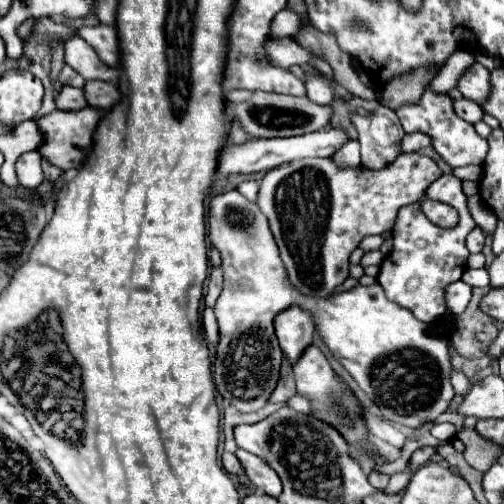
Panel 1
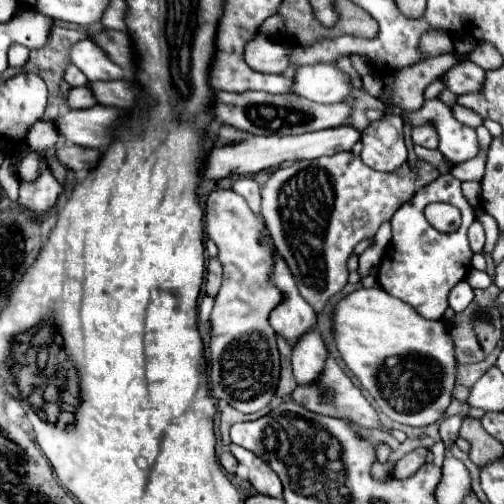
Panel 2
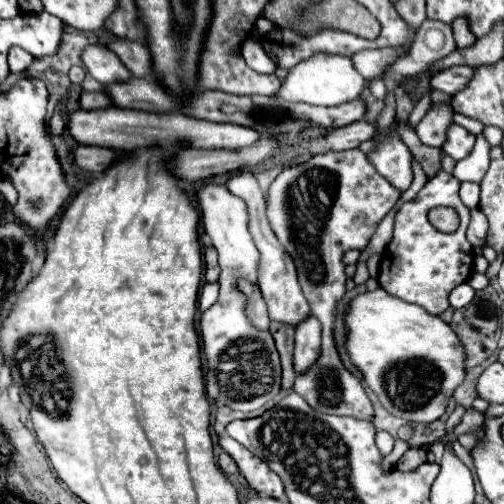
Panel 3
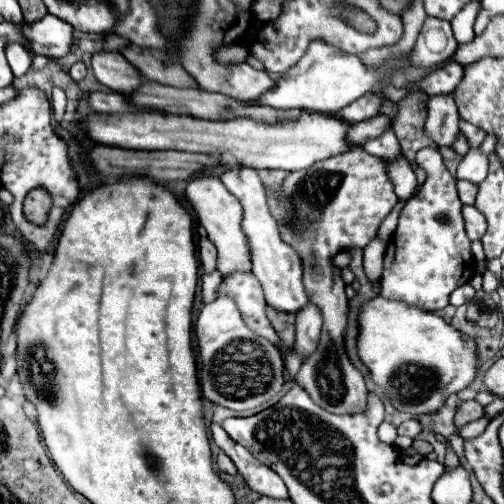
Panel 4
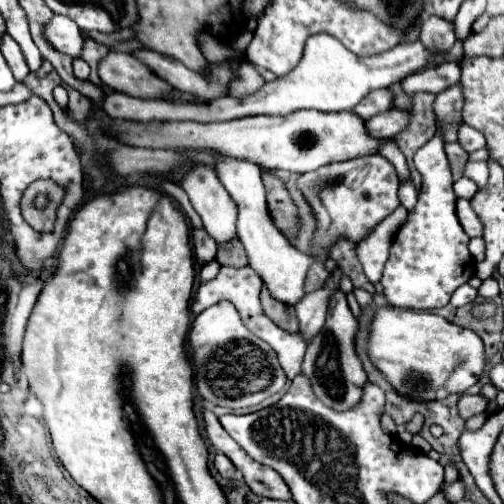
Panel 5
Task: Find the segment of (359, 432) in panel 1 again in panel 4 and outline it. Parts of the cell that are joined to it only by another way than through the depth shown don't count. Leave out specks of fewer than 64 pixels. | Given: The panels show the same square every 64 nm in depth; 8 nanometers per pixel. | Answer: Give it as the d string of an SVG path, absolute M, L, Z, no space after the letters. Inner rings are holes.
M308 302L300 312L296 312L296 350L306 358L312 354L312 350L318 346L320 340L320 328L322 328L322 318L320 318L320 308L316 304Z

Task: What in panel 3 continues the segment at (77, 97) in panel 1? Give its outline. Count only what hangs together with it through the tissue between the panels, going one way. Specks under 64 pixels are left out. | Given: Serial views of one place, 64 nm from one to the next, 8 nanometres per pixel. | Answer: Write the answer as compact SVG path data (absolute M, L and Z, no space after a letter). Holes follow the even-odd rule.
M82 92L80 104L84 110L94 110L94 108L112 108L112 100L104 92Z

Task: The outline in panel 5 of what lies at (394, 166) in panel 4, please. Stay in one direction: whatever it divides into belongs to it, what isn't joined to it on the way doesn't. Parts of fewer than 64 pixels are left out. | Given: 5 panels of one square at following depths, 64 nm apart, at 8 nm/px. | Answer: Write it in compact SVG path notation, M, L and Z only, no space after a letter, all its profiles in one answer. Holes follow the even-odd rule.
M406 182L406 184L400 184L400 190L398 190L398 196L400 196L400 202L402 206L412 212L412 208L416 206L416 190L414 190L414 184L412 182Z

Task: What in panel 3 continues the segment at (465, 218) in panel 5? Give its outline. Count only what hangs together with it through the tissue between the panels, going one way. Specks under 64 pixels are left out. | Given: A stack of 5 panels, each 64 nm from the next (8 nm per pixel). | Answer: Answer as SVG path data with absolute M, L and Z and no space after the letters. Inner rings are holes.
M480 210L470 212L470 226L468 226L468 240L472 246L484 246L488 232L488 220Z

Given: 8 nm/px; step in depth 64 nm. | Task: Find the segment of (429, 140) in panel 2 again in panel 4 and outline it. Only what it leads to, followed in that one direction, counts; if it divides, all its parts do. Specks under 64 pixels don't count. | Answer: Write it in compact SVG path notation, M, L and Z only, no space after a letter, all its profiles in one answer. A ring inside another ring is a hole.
M440 94L430 98L424 130L434 140L434 144L450 146L450 142L458 136L458 122L460 114L456 108L454 94Z

